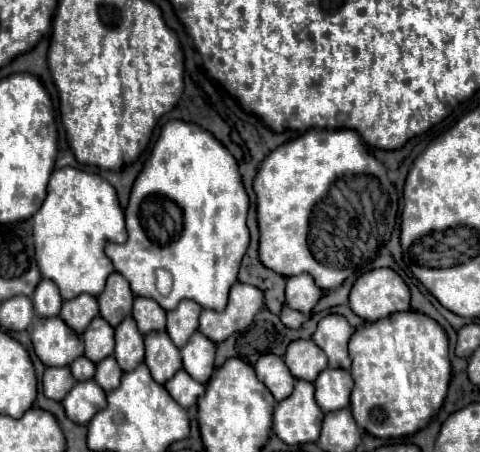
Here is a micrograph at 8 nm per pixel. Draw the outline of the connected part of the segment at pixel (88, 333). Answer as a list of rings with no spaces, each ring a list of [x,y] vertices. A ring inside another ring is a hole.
[[[100,315],[92,319],[90,327],[82,333],[82,339],[86,345],[86,357],[92,363],[98,363],[114,353],[114,327],[110,327],[110,323],[106,323]]]

